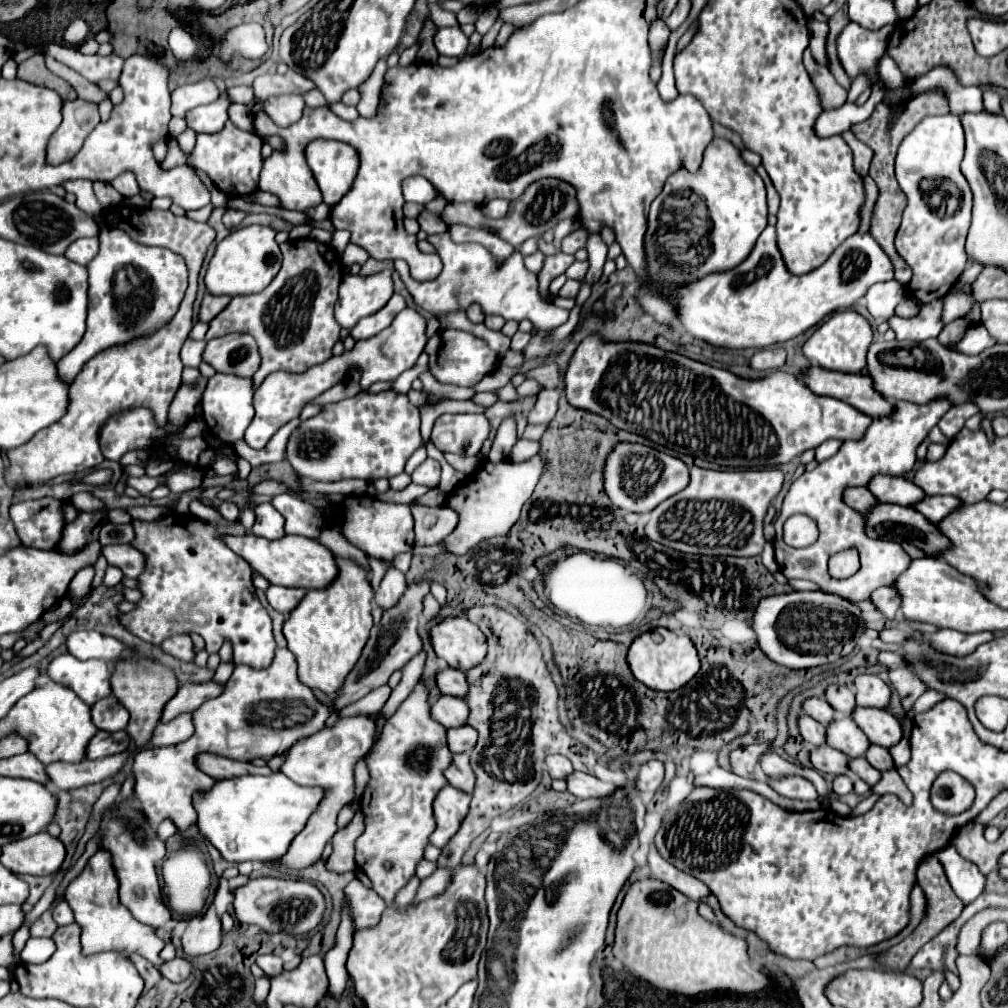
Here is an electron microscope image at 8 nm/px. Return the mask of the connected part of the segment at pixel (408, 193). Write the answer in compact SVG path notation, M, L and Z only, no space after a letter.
M424 176L406 178L402 182L402 194L406 202L416 202L416 204L428 204L436 196L434 186Z

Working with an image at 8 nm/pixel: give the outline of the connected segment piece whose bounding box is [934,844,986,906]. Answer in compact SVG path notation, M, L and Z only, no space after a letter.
M952 844L934 852L934 856L944 866L948 882L964 906L974 902L982 894L984 884L986 884L986 876L972 862L964 860Z

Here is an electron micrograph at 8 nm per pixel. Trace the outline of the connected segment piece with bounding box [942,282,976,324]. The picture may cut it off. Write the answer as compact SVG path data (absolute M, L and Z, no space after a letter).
M968 282L968 284L962 286L962 290L950 294L950 296L946 298L946 312L942 314L942 322L944 322L944 324L948 324L948 322L952 322L952 320L956 320L956 318L964 318L964 316L974 308L976 300L972 298L970 290L972 290L972 284Z

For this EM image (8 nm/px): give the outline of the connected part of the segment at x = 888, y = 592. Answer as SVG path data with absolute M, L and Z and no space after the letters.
M884 586L884 588L874 590L870 594L870 600L876 606L876 610L880 610L886 618L894 618L900 608L900 596L896 594L896 590L892 590L892 586Z

